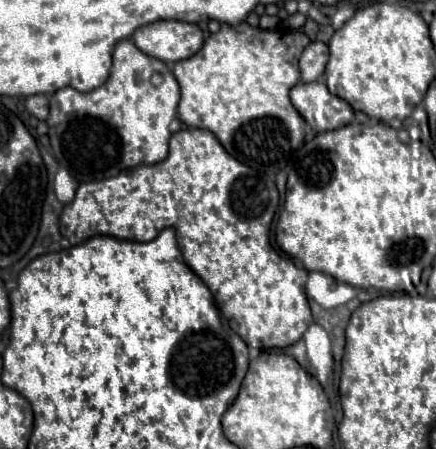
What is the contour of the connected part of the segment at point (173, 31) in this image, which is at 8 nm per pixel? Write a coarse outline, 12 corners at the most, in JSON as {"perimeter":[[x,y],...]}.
{"perimeter":[[155,21],[133,43],[165,63],[189,59],[203,45],[193,23]]}

